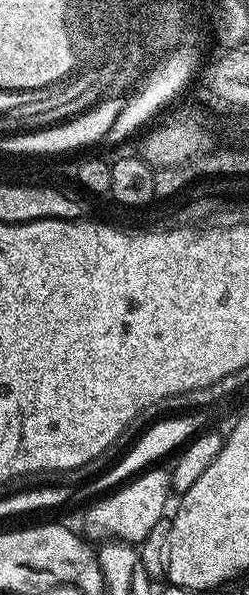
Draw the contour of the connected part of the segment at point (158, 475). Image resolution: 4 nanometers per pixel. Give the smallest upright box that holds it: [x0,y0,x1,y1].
[88,469,170,545]

